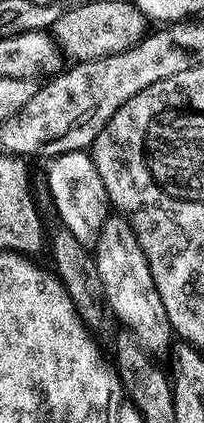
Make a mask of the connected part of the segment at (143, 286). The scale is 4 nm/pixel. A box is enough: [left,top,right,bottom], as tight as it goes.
[93,213,174,350]

